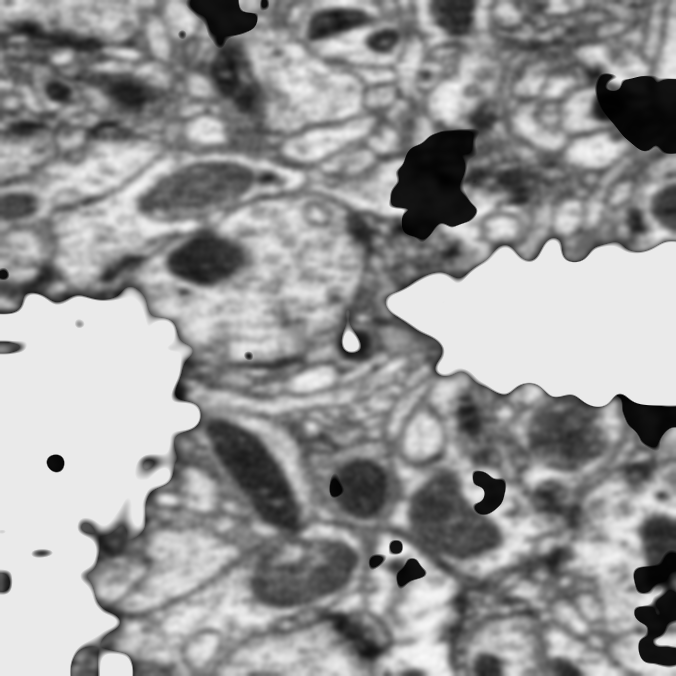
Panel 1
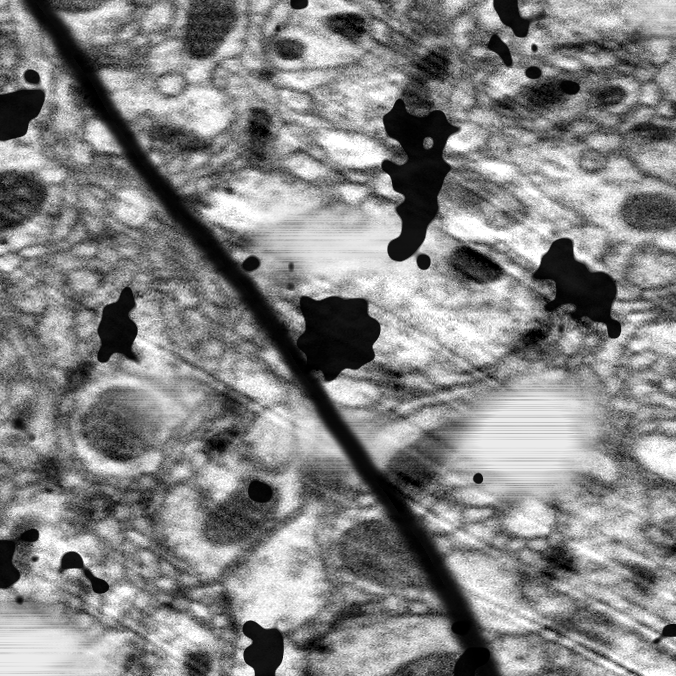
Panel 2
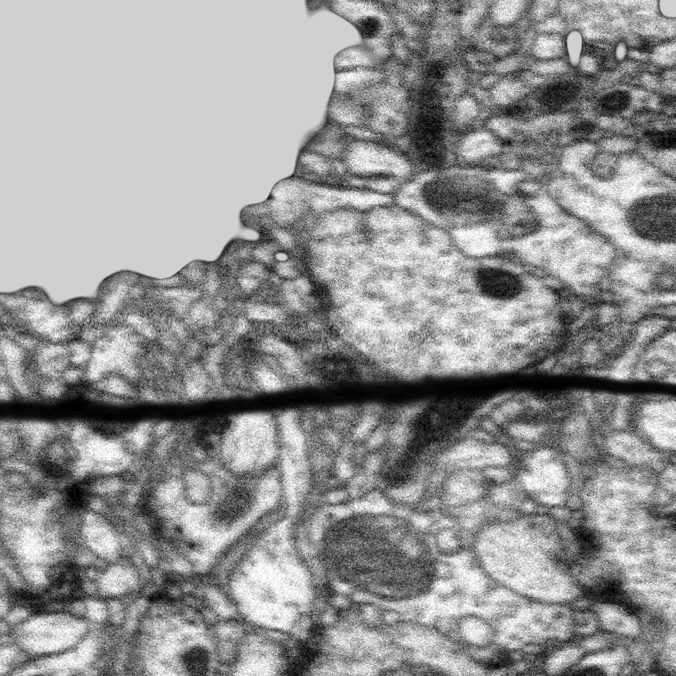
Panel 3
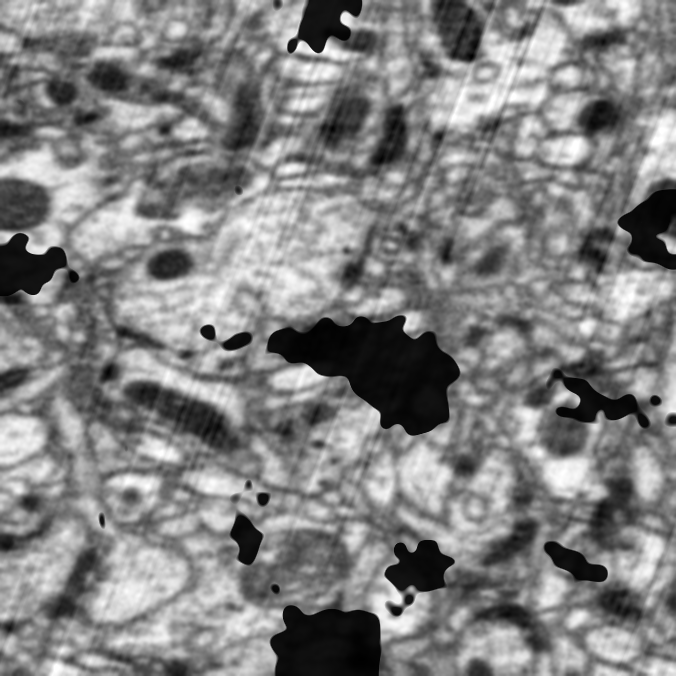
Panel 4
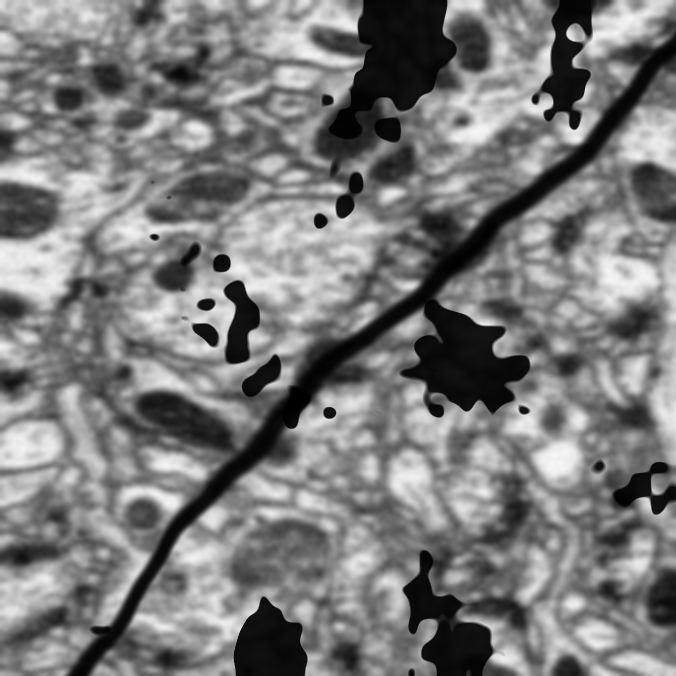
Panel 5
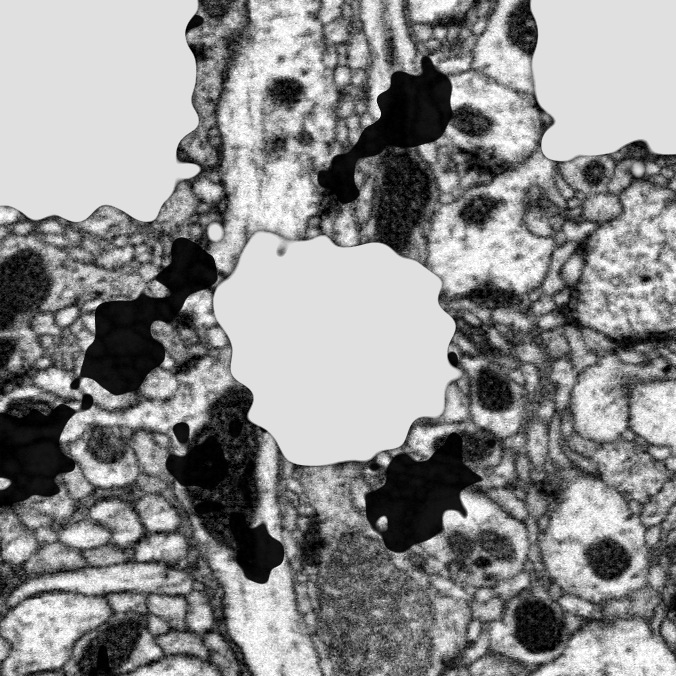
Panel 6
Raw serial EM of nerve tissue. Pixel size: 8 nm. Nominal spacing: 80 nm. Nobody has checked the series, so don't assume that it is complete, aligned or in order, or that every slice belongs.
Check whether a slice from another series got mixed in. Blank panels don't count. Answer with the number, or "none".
6

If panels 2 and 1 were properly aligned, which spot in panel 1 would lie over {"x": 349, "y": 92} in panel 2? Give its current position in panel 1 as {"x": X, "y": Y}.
{"x": 316, "y": 85}

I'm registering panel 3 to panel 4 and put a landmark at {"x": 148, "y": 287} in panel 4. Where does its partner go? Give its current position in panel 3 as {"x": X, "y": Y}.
{"x": 527, "y": 308}

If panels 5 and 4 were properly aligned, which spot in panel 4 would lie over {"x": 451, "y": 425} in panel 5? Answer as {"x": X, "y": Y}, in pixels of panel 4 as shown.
{"x": 462, "y": 435}

